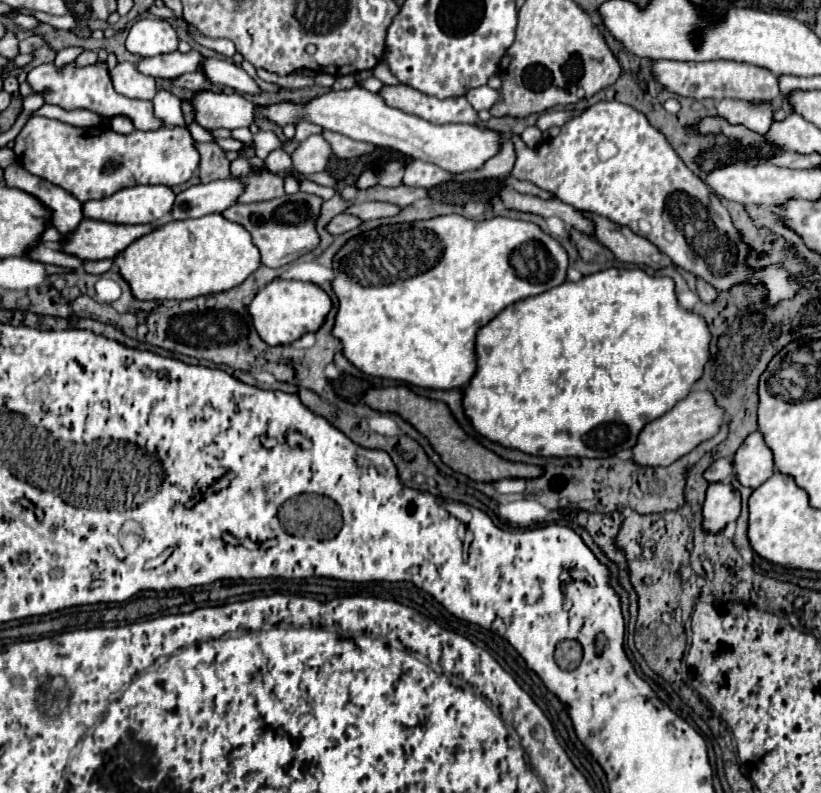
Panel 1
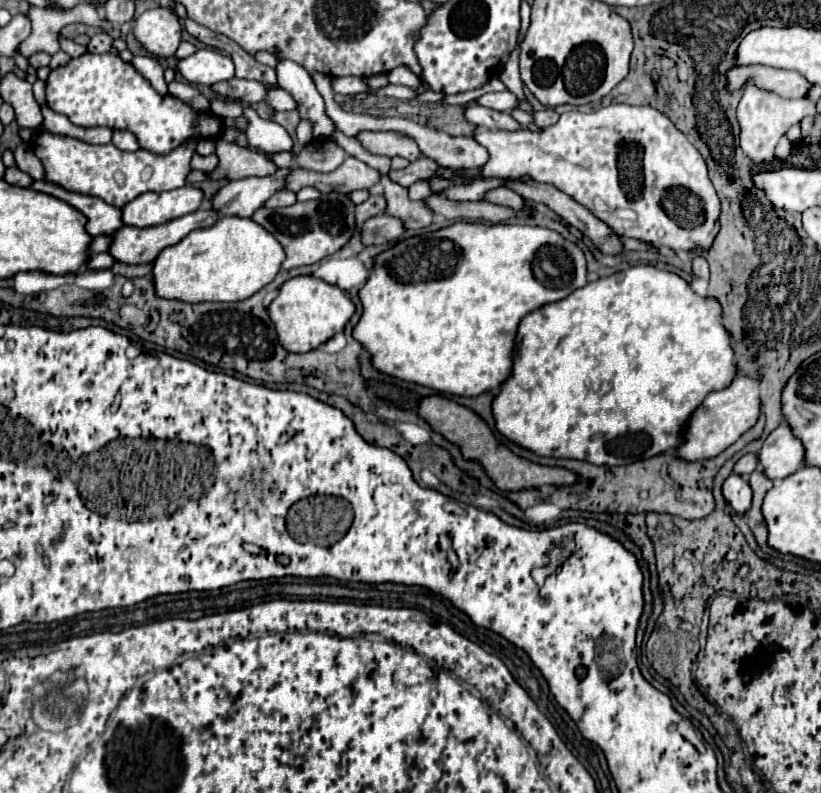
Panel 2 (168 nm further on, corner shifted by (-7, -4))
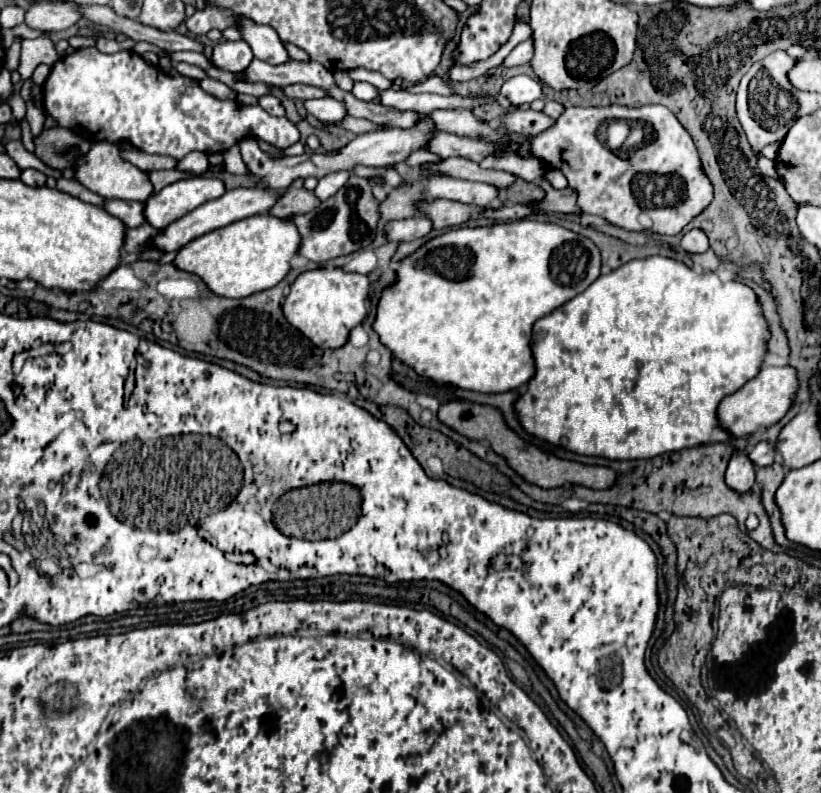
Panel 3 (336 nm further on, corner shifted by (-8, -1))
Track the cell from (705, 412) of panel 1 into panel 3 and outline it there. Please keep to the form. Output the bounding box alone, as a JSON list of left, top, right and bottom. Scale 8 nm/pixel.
[718,367,798,439]

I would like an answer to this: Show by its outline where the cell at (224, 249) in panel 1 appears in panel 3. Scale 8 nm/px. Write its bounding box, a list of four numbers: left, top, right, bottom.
[172,215,300,297]

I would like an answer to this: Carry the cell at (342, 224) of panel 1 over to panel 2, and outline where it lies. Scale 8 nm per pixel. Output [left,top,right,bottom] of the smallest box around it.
[363,214,405,244]

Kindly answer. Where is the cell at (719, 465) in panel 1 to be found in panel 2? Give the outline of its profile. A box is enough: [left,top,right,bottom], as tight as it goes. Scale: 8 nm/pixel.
[735,454,759,476]

